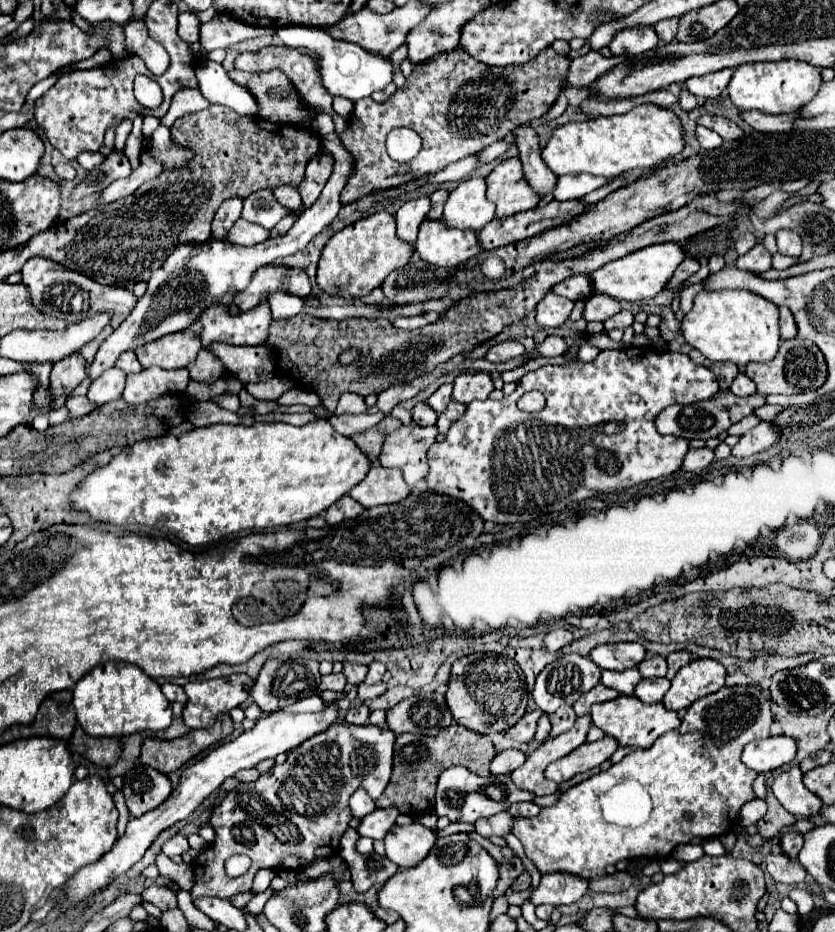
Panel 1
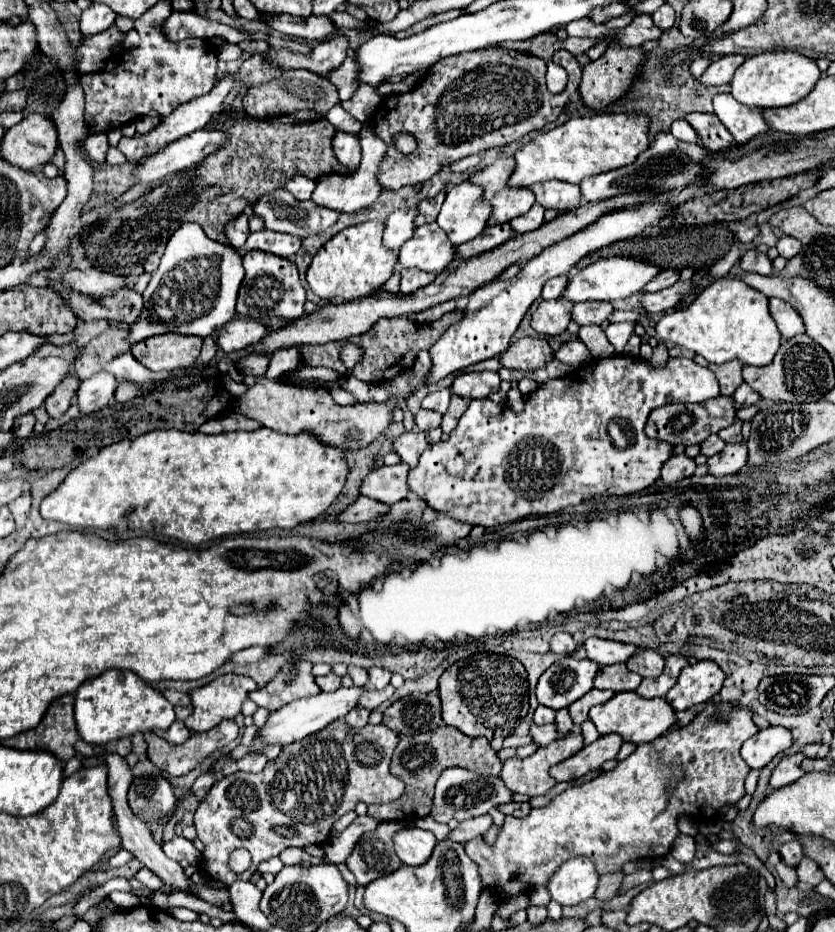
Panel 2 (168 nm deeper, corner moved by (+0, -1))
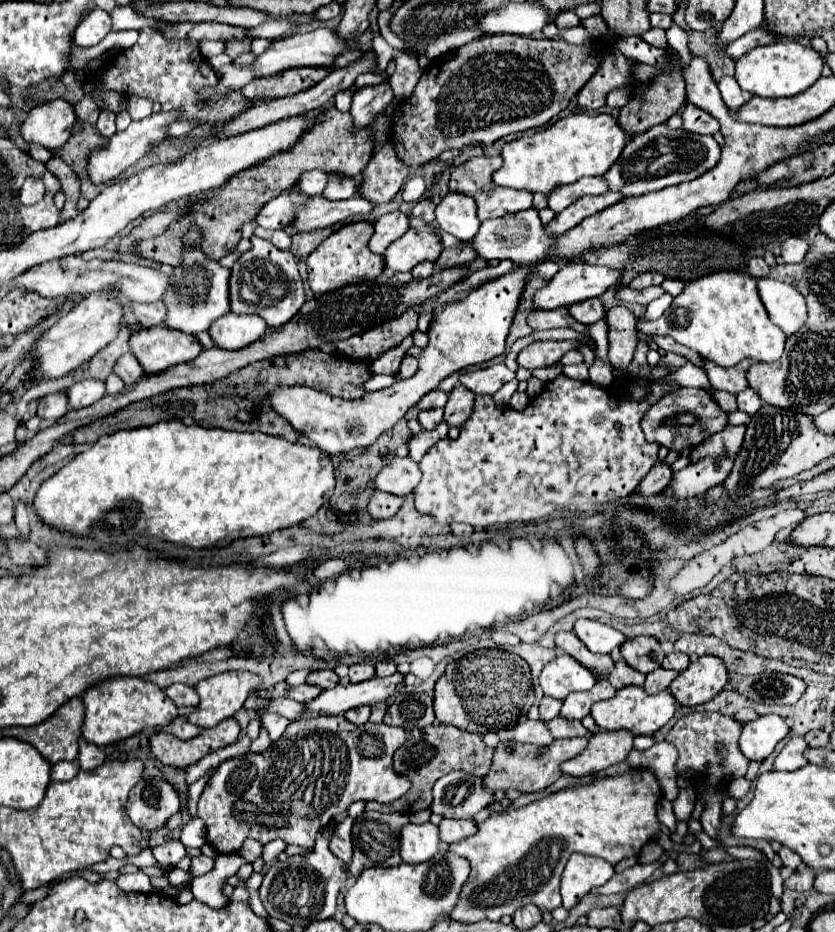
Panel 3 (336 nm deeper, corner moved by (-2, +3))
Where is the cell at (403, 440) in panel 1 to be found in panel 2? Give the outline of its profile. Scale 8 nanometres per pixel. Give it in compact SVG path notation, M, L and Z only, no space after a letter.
M440 428L430 430L430 432L412 430L412 432L400 434L400 436L392 442L392 446L394 446L394 452L400 456L402 462L406 462L410 468L416 468L420 454L422 454L430 444L438 442L440 436L442 436L442 430L440 430Z

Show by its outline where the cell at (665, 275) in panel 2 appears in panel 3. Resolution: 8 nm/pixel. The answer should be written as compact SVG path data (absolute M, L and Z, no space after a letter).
M646 272L646 274L636 276L628 286L630 286L630 288L636 288L636 290L642 290L642 288L648 288L648 286L652 286L652 284L662 284L662 282L656 282L654 274L652 274L652 272Z

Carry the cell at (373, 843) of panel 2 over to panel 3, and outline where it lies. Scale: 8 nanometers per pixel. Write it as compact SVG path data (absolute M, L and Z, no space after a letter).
M362 812L358 818L354 818L352 826L352 846L354 846L354 858L348 866L348 870L354 876L360 876L366 868L390 868L402 862L398 854L398 840L402 826L408 824L408 814L380 814L380 812Z

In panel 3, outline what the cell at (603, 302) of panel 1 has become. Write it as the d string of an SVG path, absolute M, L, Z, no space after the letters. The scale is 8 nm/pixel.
M598 298L576 302L576 304L568 306L568 312L572 314L574 320L578 320L582 324L594 324L594 322L598 322L598 320L602 320L606 316L604 306L602 306L602 302Z

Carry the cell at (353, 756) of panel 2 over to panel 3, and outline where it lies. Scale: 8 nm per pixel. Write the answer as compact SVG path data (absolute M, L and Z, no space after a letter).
M304 716L288 724L280 740L276 740L268 750L254 754L246 752L238 758L224 760L204 786L198 800L198 818L206 824L208 842L220 854L238 852L246 838L256 838L262 844L270 840L284 840L286 844L296 844L302 848L312 848L316 834L340 812L356 800L376 800L392 802L404 796L410 788L408 778L398 776L392 770L394 752L406 742L406 732L388 724L356 726L344 716Z

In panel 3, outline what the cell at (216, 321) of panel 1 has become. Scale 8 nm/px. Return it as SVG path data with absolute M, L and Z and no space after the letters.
M232 312L224 314L208 328L210 338L222 350L240 350L256 342L256 338L262 338L264 332L266 332L264 320L256 318L256 314L238 316Z

